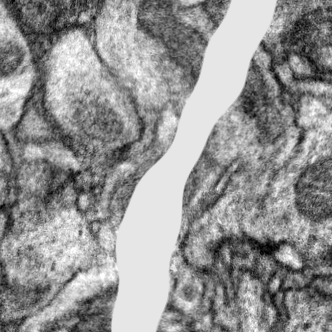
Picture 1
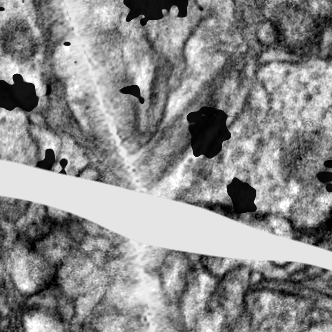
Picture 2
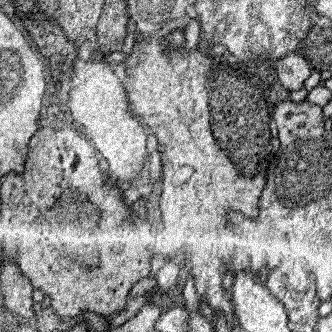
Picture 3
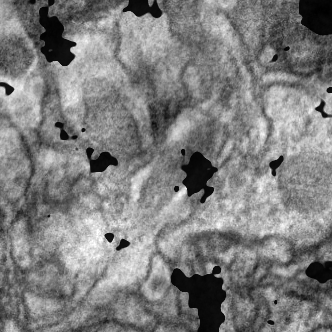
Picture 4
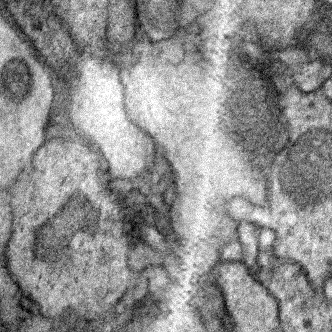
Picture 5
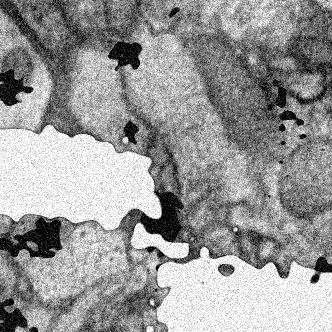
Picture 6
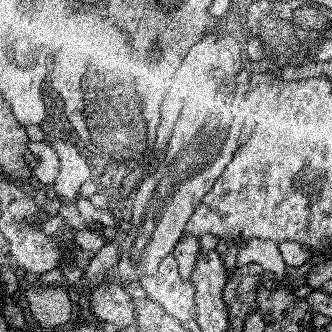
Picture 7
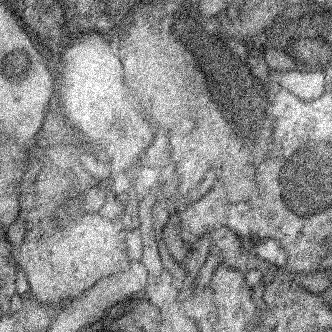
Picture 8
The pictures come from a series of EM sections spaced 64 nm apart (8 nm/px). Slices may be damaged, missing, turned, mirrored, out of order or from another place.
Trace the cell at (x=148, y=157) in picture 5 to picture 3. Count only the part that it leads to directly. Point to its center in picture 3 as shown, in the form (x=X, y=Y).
(x=98, y=101)

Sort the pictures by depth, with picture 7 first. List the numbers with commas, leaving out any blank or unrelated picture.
7, 2, 4, 1, 8, 6, 5, 3

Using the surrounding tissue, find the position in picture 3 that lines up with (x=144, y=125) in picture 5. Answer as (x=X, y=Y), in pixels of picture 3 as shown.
(x=136, y=115)

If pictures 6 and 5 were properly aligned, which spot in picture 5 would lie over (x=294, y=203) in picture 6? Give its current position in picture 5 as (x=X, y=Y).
(x=295, y=194)

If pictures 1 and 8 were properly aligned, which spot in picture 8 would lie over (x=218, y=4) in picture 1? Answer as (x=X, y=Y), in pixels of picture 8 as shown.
(x=239, y=10)

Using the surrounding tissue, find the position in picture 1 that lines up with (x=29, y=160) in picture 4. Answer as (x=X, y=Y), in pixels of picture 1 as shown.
(x=8, y=154)

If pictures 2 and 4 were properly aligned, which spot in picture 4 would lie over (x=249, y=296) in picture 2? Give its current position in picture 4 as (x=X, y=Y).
(x=254, y=291)

